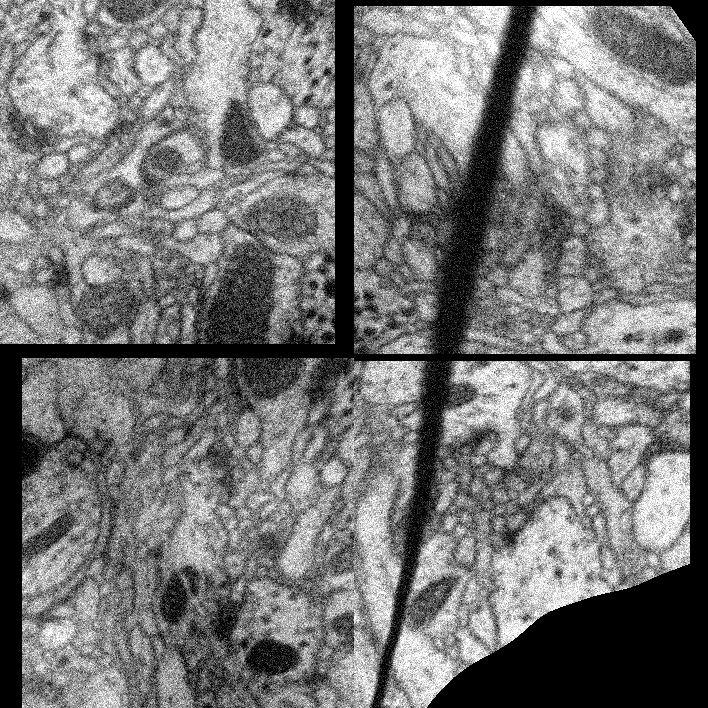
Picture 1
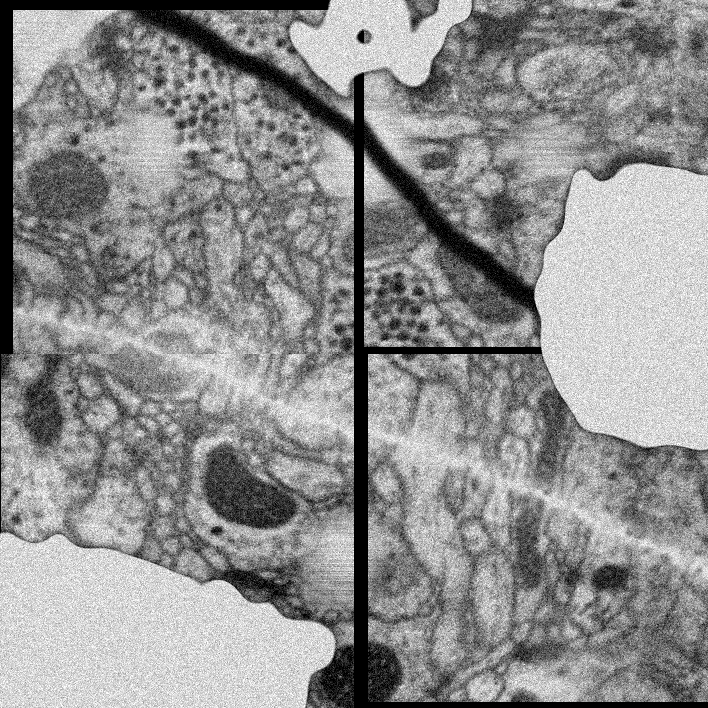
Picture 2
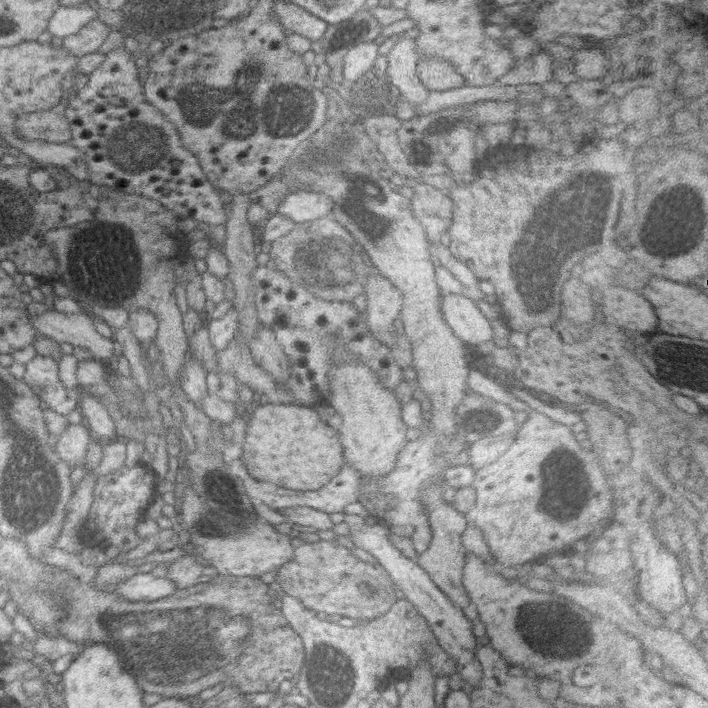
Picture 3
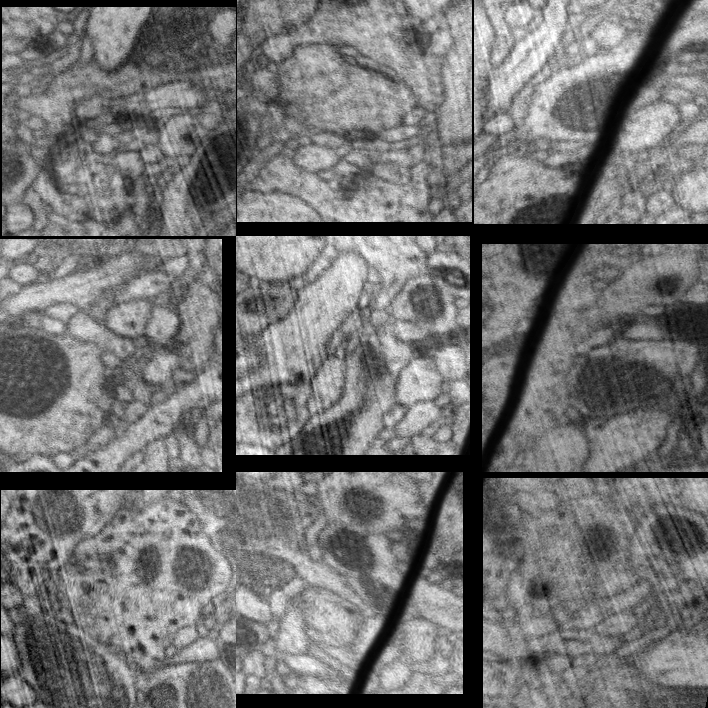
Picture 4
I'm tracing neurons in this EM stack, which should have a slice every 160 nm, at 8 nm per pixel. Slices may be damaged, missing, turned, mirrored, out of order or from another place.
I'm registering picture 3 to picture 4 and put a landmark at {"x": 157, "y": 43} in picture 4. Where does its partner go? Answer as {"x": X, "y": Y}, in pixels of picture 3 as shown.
{"x": 150, "y": 644}

